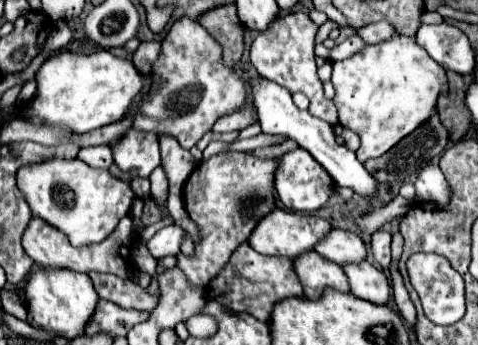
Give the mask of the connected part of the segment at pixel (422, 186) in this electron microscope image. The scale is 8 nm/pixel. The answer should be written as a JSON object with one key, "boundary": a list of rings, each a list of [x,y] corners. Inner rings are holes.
{"boundary":[[[429,163],[415,181],[417,201],[435,201],[435,203],[449,203],[451,189],[439,169],[437,163]]]}

